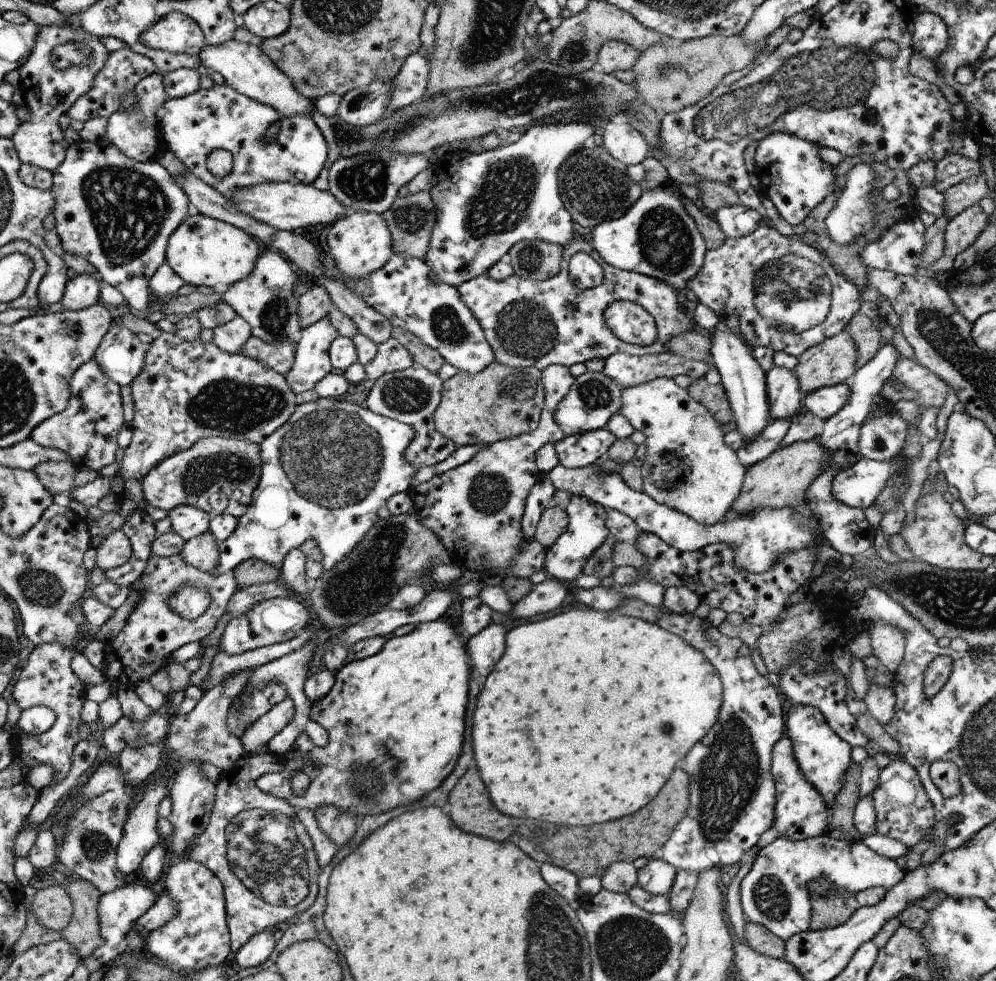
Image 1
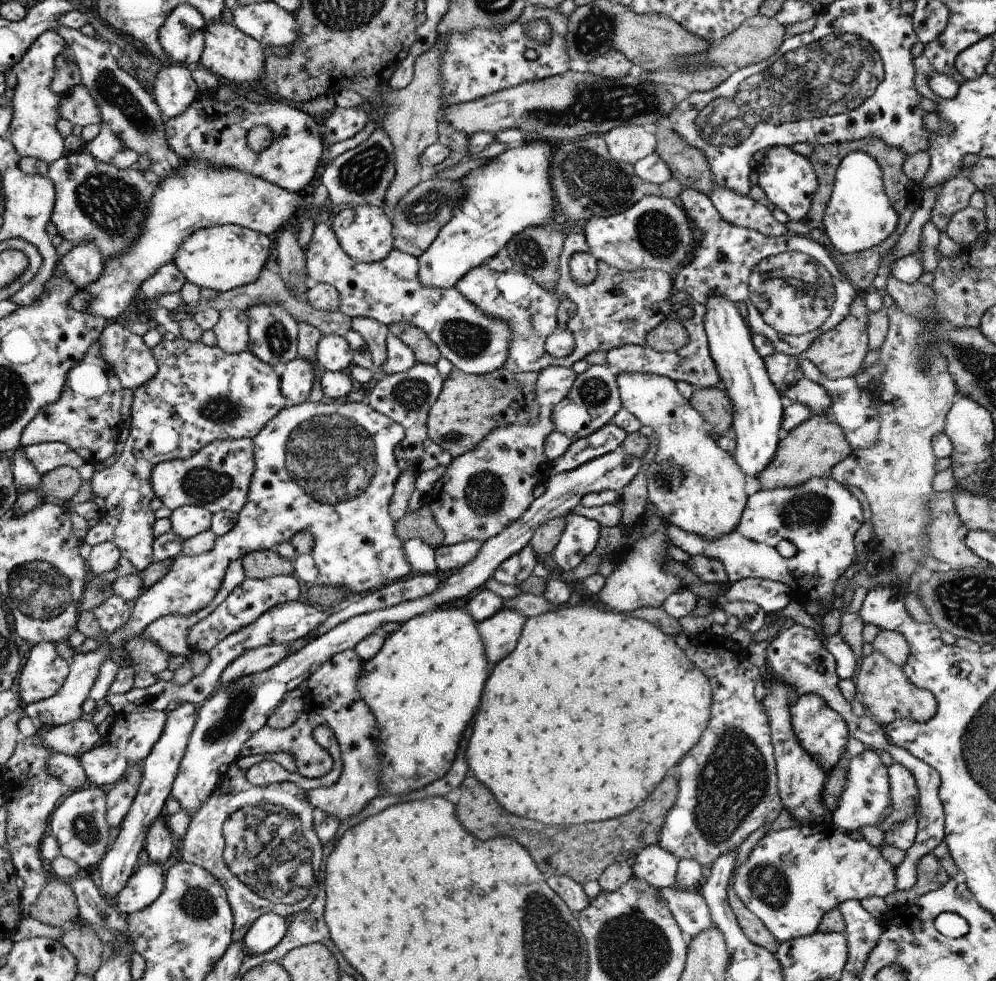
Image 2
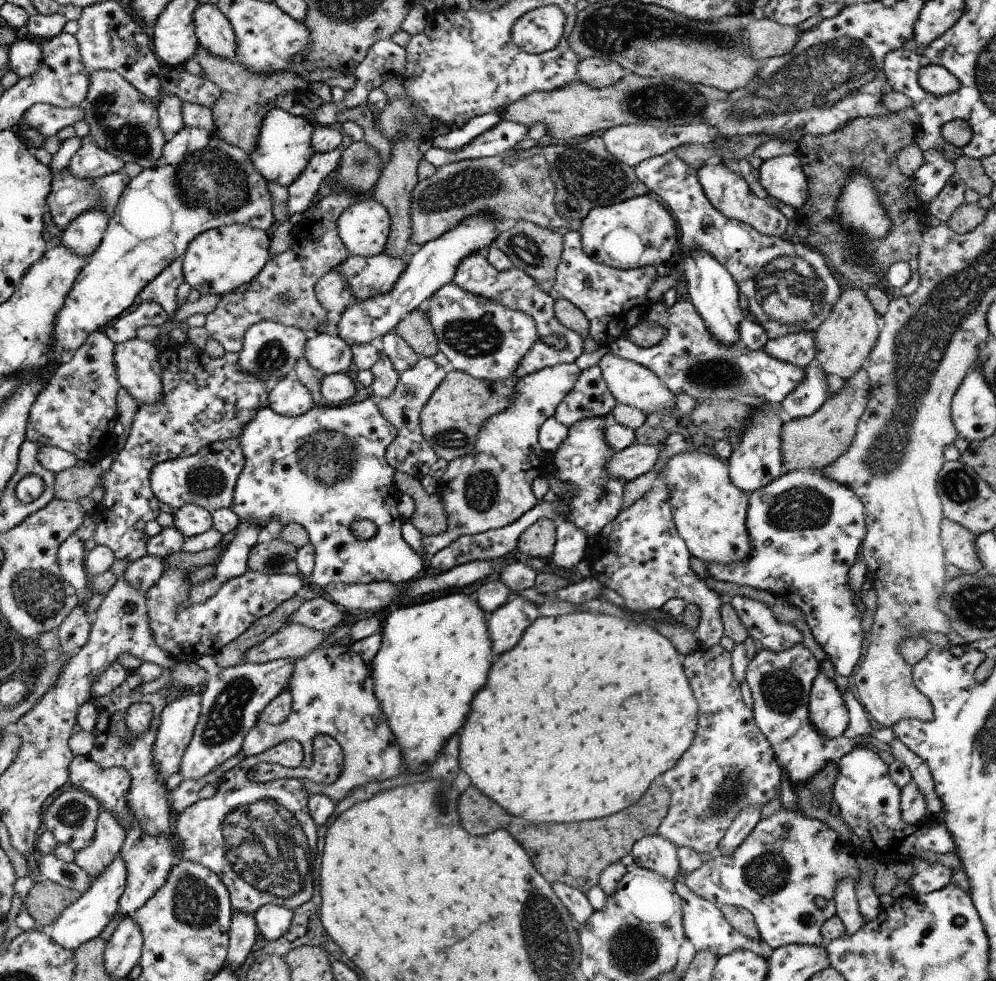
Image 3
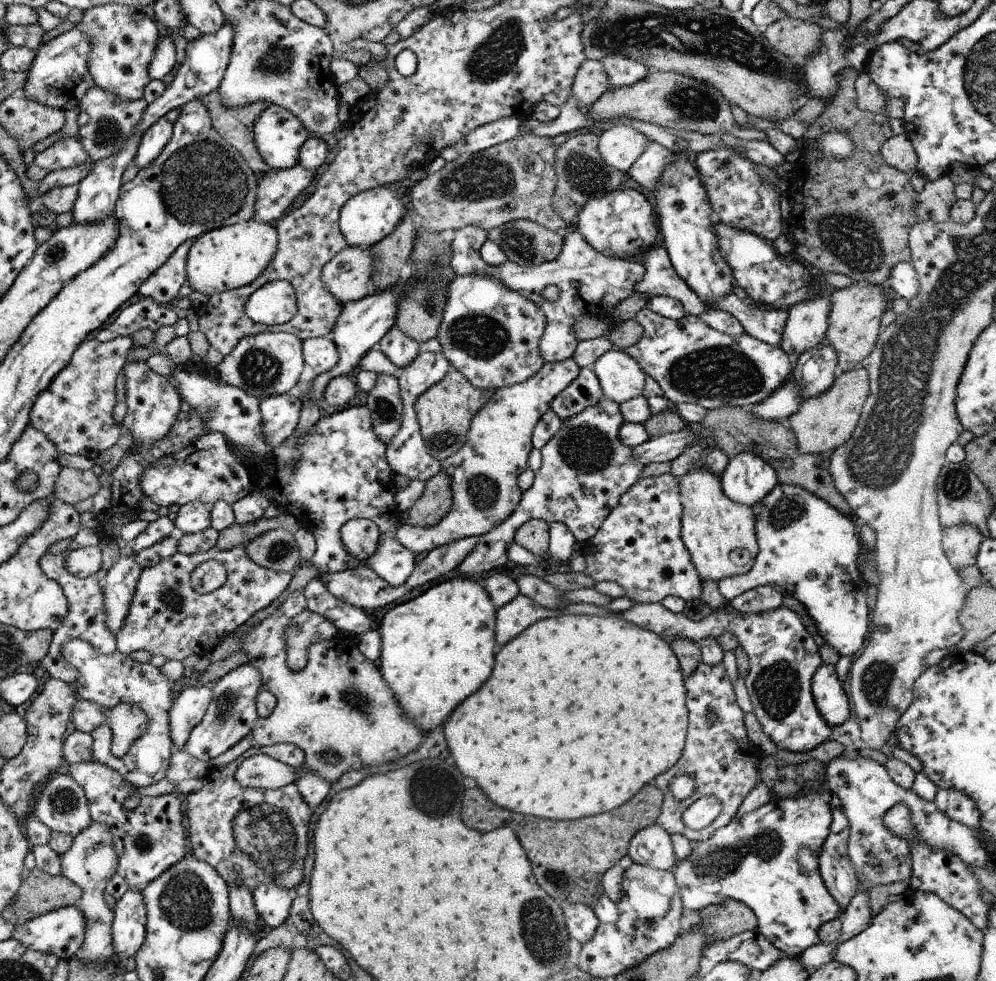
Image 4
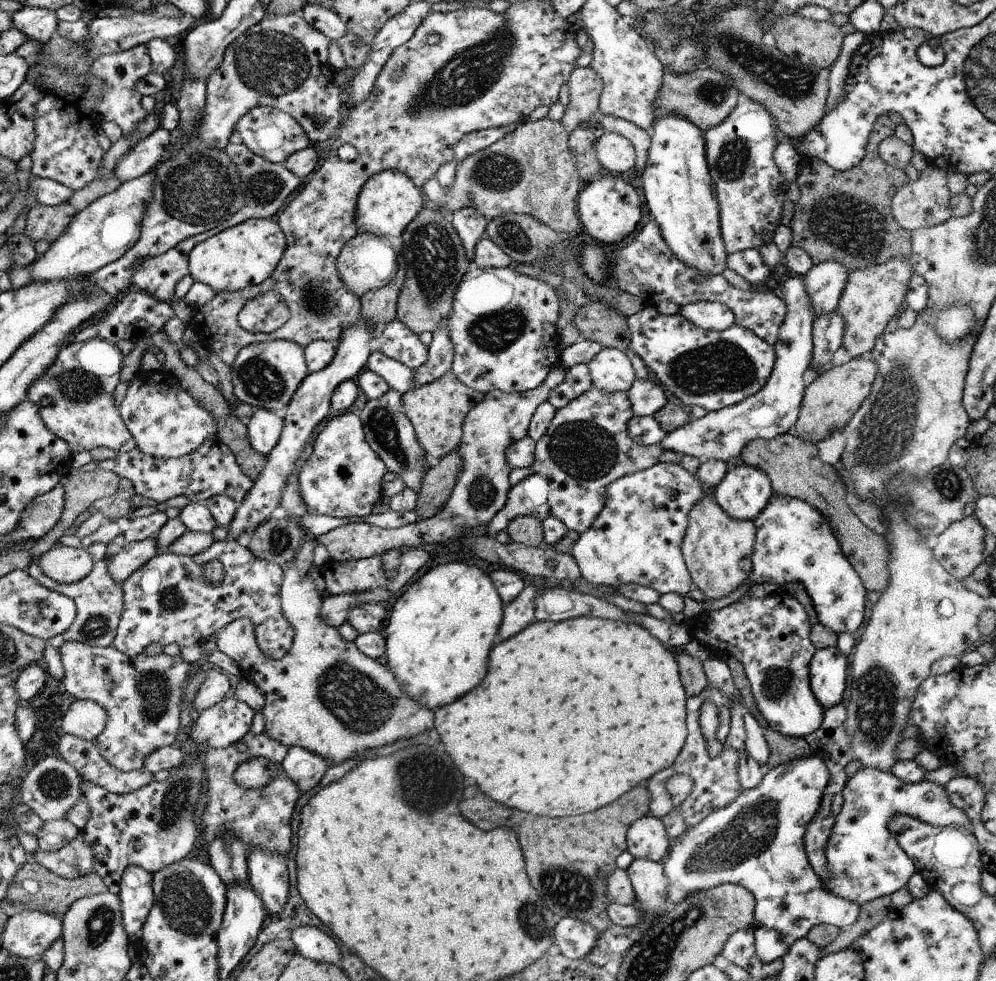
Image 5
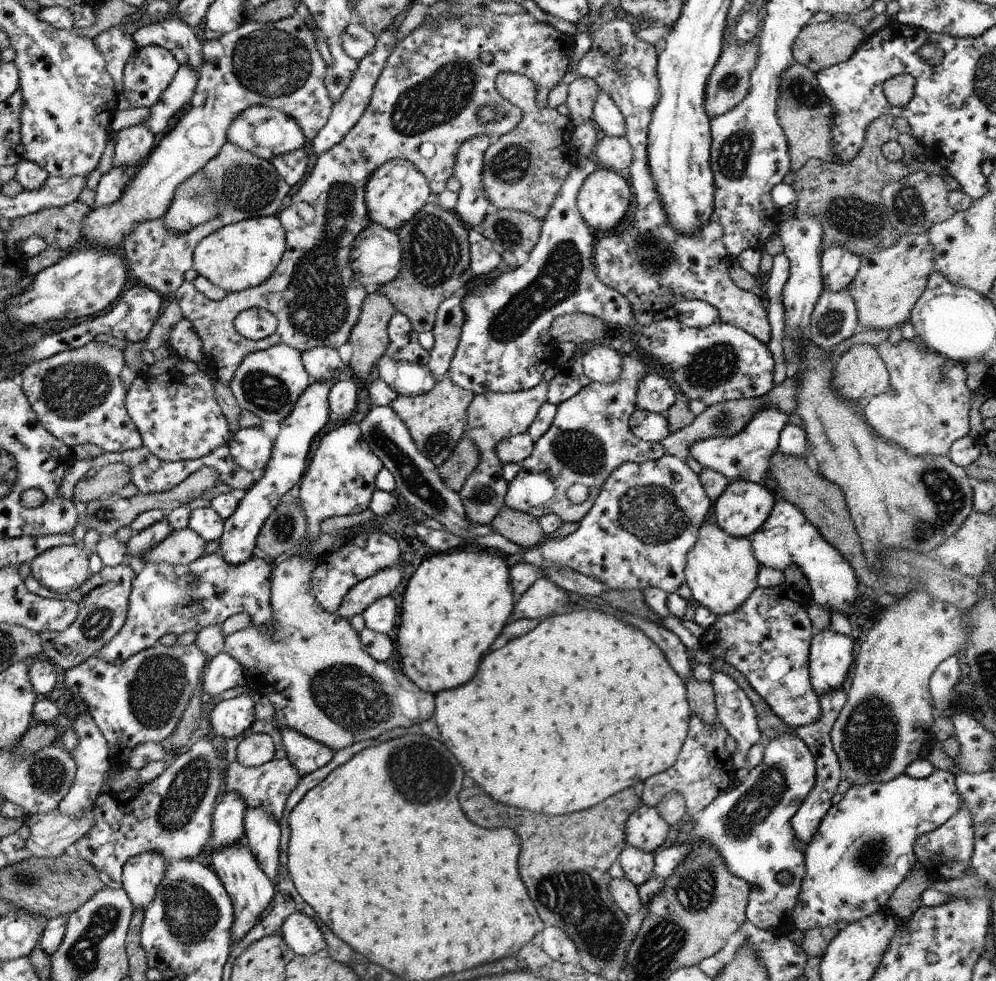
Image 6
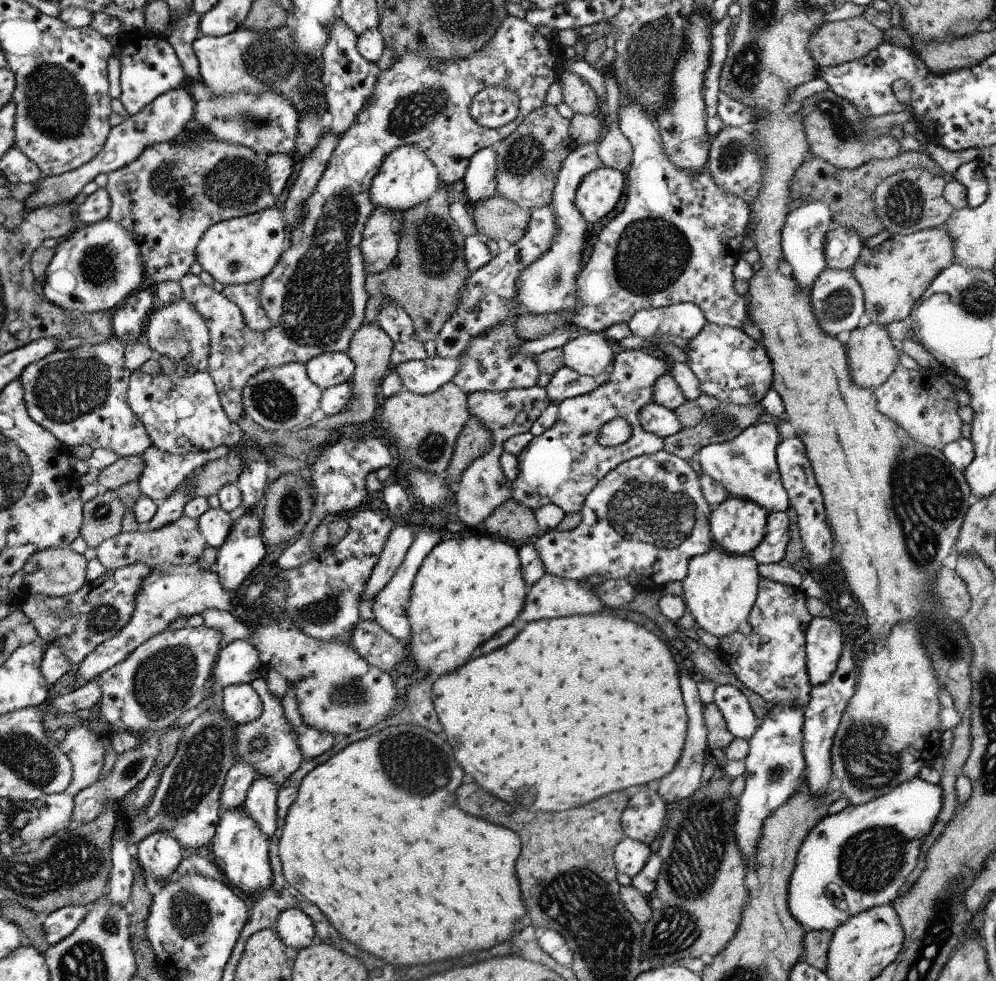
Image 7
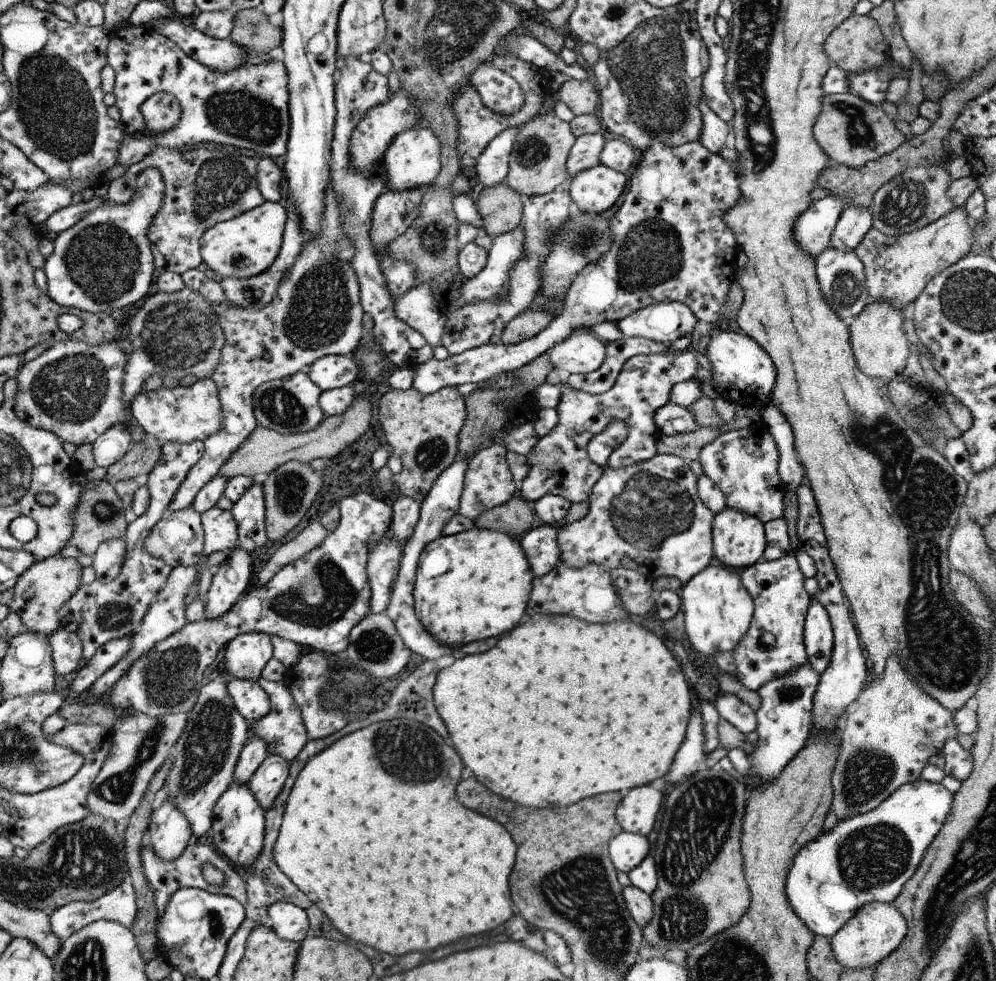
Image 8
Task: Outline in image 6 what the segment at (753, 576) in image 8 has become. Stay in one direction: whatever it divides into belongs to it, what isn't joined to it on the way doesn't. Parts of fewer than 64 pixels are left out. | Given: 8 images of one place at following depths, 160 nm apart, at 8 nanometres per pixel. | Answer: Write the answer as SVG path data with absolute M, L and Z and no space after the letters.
M785 582L776 585L775 587L756 587L750 597L747 598L743 605L739 606L733 613L728 615L721 614L717 616L717 619L713 624L704 629L705 631L701 634L699 638L700 655L708 656L710 658L720 658L722 657L726 662L729 662L734 668L737 668L744 677L748 679L748 682L752 685L752 688L766 701L766 704L774 711L774 714L781 718L789 727L803 727L804 725L809 725L815 723L821 715L821 706L819 701L819 696L814 692L812 688L810 677L809 677L809 650L811 645L812 637L814 636L813 624L811 623L809 614L807 613L807 600L805 597L794 590Z

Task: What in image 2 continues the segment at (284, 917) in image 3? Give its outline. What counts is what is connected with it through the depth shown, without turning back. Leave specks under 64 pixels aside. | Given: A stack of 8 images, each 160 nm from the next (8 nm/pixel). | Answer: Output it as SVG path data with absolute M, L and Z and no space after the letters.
M274 913L258 918L242 940L246 956L261 955L272 950L281 941L289 927L284 919Z

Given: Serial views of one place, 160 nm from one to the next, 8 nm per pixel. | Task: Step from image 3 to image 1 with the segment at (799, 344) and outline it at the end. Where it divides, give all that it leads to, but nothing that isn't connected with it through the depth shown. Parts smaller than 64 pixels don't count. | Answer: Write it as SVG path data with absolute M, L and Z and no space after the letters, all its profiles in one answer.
M774 365L765 375L771 420L794 416L804 399L794 371Z

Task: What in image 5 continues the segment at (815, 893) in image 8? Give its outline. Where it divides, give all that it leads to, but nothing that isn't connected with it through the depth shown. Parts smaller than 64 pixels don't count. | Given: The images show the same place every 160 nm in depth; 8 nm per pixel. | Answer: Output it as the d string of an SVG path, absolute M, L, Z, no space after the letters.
M864 767L847 779L847 783L841 792L844 799L843 808L835 817L835 825L825 848L829 878L822 882L831 893L847 898L849 901L857 902L859 906L874 899L891 895L902 887L906 887L910 877L915 873L913 860L902 850L887 827L888 821L896 813L913 816L923 823L935 827L955 825L972 830L967 814L950 802L945 788L930 781L906 784L890 771Z

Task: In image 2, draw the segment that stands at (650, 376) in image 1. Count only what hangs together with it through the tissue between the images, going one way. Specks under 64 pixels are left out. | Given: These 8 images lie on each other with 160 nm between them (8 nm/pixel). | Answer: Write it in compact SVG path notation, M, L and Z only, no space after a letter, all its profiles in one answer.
M693 302L690 308L694 311L693 318L682 323L687 327L689 334L689 343L684 348L676 352L660 353L648 346L619 346L607 352L607 364L614 370L616 375L620 373L650 373L671 378L672 380L676 380L676 382L683 380L690 383L695 389L715 387L721 378L718 367L711 357L710 339L707 337L705 326L707 308L705 305L696 302Z

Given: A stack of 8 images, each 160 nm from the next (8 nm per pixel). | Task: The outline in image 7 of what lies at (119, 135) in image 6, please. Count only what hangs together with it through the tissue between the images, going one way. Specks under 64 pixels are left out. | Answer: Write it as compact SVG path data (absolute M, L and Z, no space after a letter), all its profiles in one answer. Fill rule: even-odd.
M214 139L198 144L180 143L180 140L177 140L174 143L148 146L136 161L108 174L106 190L110 194L109 218L114 222L120 222L120 226L124 226L135 236L140 250L143 251L144 272L148 274L151 285L158 285L160 282L180 283L190 272L190 266L196 260L196 246L210 226L235 217L255 214L283 201L280 196L272 196L266 163L262 162L254 151L241 145ZM218 148L222 150L228 148L228 152L222 154L224 158L220 162L218 162ZM160 168L162 170L170 168L168 182L162 188L154 186L152 182L154 174L158 174Z

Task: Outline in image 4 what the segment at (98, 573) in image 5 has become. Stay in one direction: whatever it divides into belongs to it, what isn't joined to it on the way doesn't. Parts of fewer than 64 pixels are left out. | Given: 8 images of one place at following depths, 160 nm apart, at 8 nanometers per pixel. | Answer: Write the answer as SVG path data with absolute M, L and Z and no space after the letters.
M44 554L44 557L40 558L40 566L43 568L44 574L48 575L48 578L58 582L59 586L63 588L70 604L70 613L67 616L67 620L63 622L59 629L54 631L49 652L41 661L41 666L50 674L50 677L56 680L64 680L64 682L71 684L78 678L78 670L72 668L68 662L64 662L62 649L68 640L73 640L74 638L84 640L92 648L100 650L102 654L114 654L118 643L116 642L115 635L112 634L112 630L108 630L107 606L104 602L104 592L96 575L84 579L72 576L66 570L66 560L64 560L63 554Z

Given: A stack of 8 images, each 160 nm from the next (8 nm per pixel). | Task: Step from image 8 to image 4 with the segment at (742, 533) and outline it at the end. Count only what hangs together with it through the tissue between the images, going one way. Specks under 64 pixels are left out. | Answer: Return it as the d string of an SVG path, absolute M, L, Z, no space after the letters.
M742 452L729 460L722 474L723 491L732 502L752 507L778 484L777 472L761 456Z

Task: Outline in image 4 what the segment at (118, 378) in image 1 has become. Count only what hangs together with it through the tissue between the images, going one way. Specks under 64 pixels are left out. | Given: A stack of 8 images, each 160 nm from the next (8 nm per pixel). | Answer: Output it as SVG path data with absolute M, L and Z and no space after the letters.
M146 361L128 362L128 366L124 366L124 377L128 410L122 423L130 430L133 437L132 444L152 446L152 442L158 442L172 432L172 426L176 426L180 410L183 409L183 400L180 399L179 391L176 390L171 379L156 374L152 368L148 368Z

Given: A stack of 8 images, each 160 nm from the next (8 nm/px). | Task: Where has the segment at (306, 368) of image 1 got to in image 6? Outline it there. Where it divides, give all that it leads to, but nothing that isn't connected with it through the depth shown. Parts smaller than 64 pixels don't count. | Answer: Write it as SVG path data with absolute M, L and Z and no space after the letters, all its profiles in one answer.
M261 426L234 429L227 445L235 461L256 475L259 475L270 461L271 450L274 448L274 443Z

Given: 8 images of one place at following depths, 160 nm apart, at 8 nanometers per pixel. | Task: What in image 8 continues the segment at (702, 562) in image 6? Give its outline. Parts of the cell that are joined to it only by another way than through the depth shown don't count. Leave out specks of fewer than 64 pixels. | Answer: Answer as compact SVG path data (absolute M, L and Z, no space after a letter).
M712 564L686 583L680 591L681 611L684 613L684 622L686 622L686 639L695 650L704 656L704 661L701 660L701 662L707 668L714 667L716 652L733 653L751 629L754 602L751 594L748 594L748 590L744 588L743 582L740 582L739 574L739 571L722 564Z

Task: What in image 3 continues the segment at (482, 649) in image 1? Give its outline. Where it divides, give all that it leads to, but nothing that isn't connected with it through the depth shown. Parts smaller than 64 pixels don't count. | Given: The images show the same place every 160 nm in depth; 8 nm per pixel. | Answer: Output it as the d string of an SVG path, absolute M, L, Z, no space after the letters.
M523 597L507 601L494 613L489 613L487 627L499 656L519 644L523 634L540 616L539 607Z

